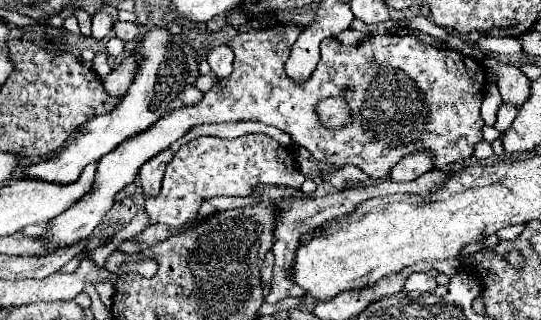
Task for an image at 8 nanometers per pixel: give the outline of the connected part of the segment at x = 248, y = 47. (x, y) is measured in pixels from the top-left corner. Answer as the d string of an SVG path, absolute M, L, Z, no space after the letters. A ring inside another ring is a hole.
M293 24L239 32L227 44L235 52L231 76L217 80L199 104L173 110L149 130L103 156L97 166L93 190L51 220L37 240L43 242L47 250L55 250L91 236L115 204L115 194L135 180L141 164L169 148L197 124L259 120L287 132L293 142L307 148L315 160L335 168L353 164L377 180L385 180L389 170L401 158L413 154L413 150L429 150L433 154L433 168L445 170L449 164L471 158L475 144L483 140L483 98L477 98L477 94L481 94L487 74L483 64L473 58L449 48L425 44L417 36L375 34L355 46L343 46L335 38L325 38L321 42L321 60L305 90L301 84L289 80L283 70L295 38L297 26ZM321 98L345 98L349 110L353 110L353 122L341 126L341 130L321 126L315 114Z

